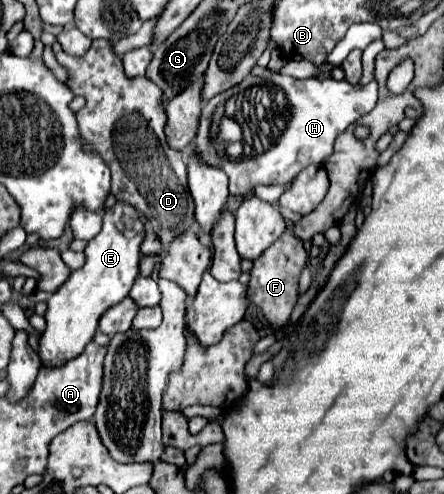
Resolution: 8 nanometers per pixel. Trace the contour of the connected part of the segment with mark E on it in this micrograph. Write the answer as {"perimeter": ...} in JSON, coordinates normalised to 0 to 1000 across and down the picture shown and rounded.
{"perimeter":[[[266,407],[257,419],[234,427],[234,451],[230,468],[198,488],[189,516],[194,532],[189,540],[158,553],[153,569],[117,593],[108,605],[108,630],[104,630],[104,670],[90,682],[90,731],[95,739],[144,739],[149,731],[176,723],[198,690],[212,682],[221,666],[225,638],[288,601],[288,589],[297,585],[302,565],[311,561],[311,536],[315,536],[315,496],[329,480],[329,460],[315,447],[315,431],[306,431],[306,419]]]}

